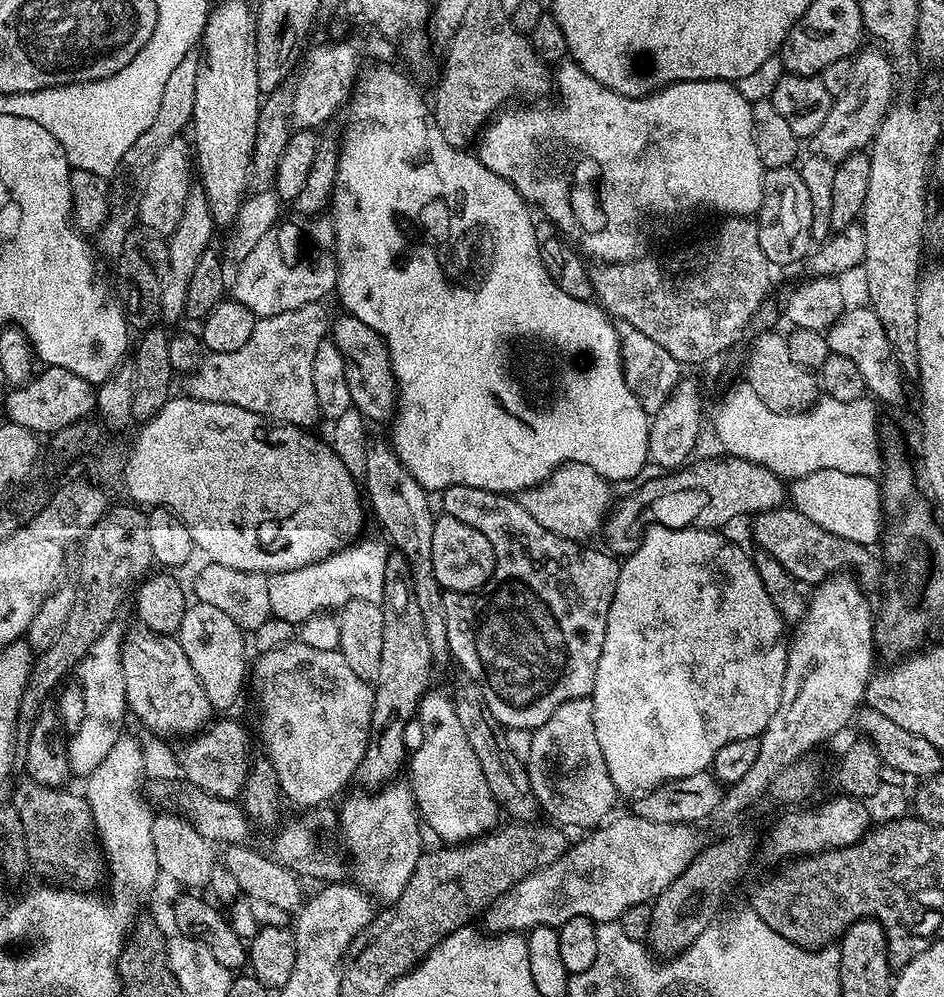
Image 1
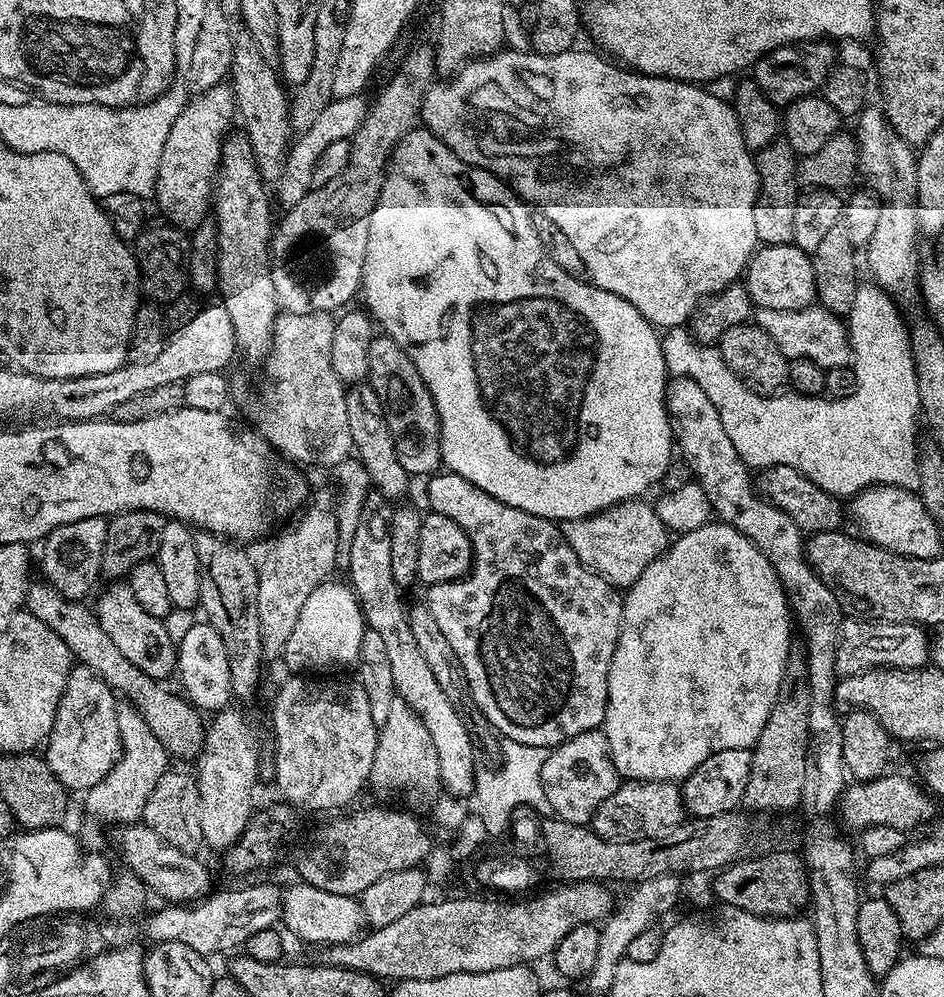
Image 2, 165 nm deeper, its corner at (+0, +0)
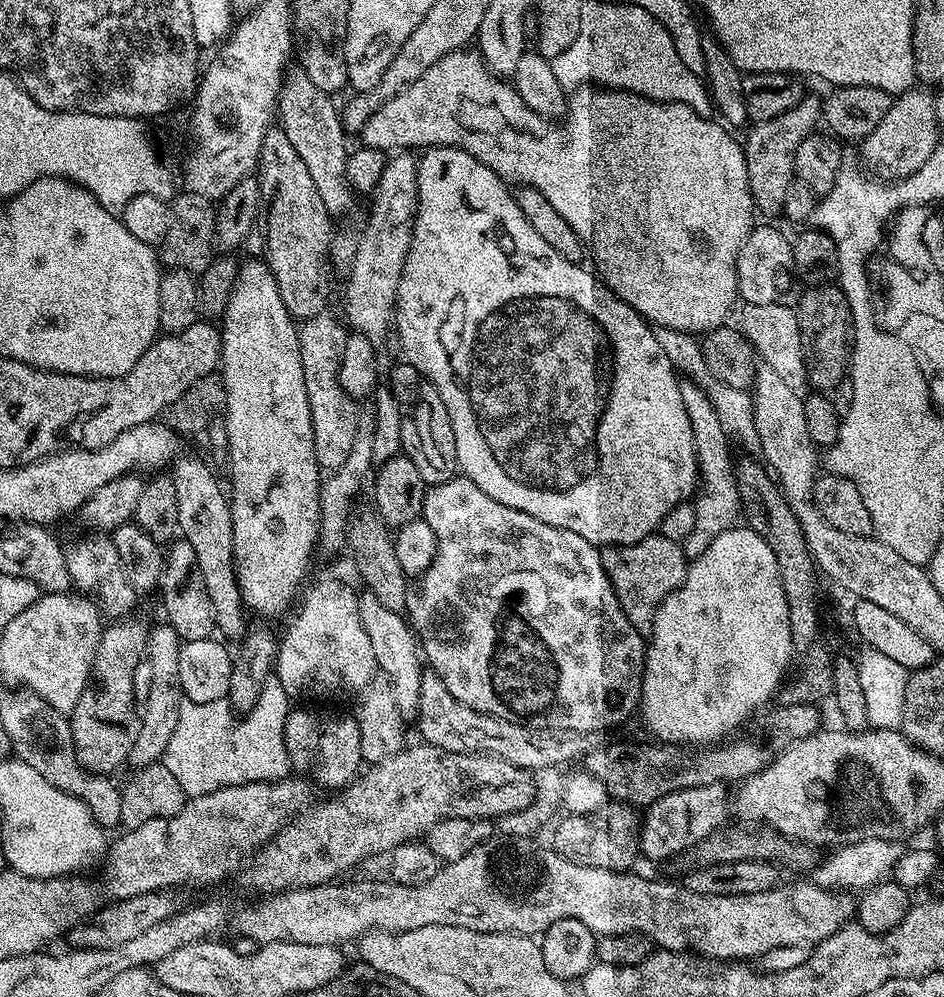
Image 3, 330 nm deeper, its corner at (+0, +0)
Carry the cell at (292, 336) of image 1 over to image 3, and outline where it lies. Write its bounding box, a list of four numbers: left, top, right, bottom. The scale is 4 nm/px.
[299,314,357,470]

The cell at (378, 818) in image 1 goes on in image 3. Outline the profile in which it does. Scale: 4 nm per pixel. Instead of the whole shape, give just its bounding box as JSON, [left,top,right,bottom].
[358,590,422,722]

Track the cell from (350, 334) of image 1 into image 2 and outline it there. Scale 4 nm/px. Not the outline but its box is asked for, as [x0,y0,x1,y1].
[366,335,442,477]

